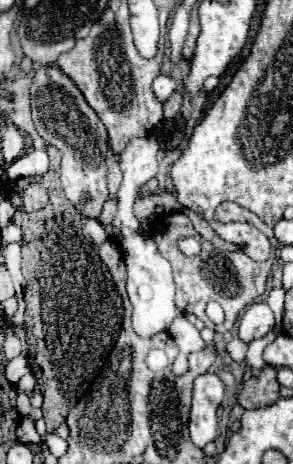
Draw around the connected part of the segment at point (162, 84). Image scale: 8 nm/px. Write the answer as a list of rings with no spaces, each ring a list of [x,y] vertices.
[[[160,74],[160,76],[156,78],[156,82],[152,84],[152,88],[154,88],[156,98],[158,98],[160,102],[166,102],[166,100],[170,98],[170,94],[176,90],[176,82],[174,82],[170,76]]]

